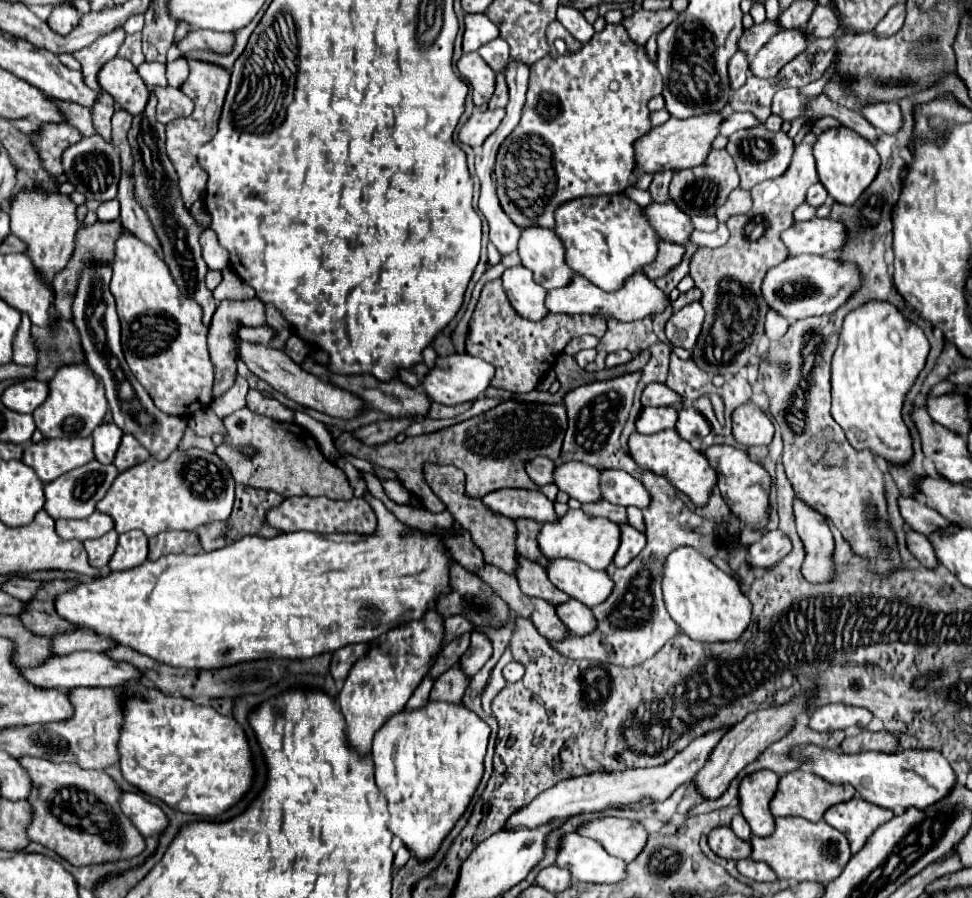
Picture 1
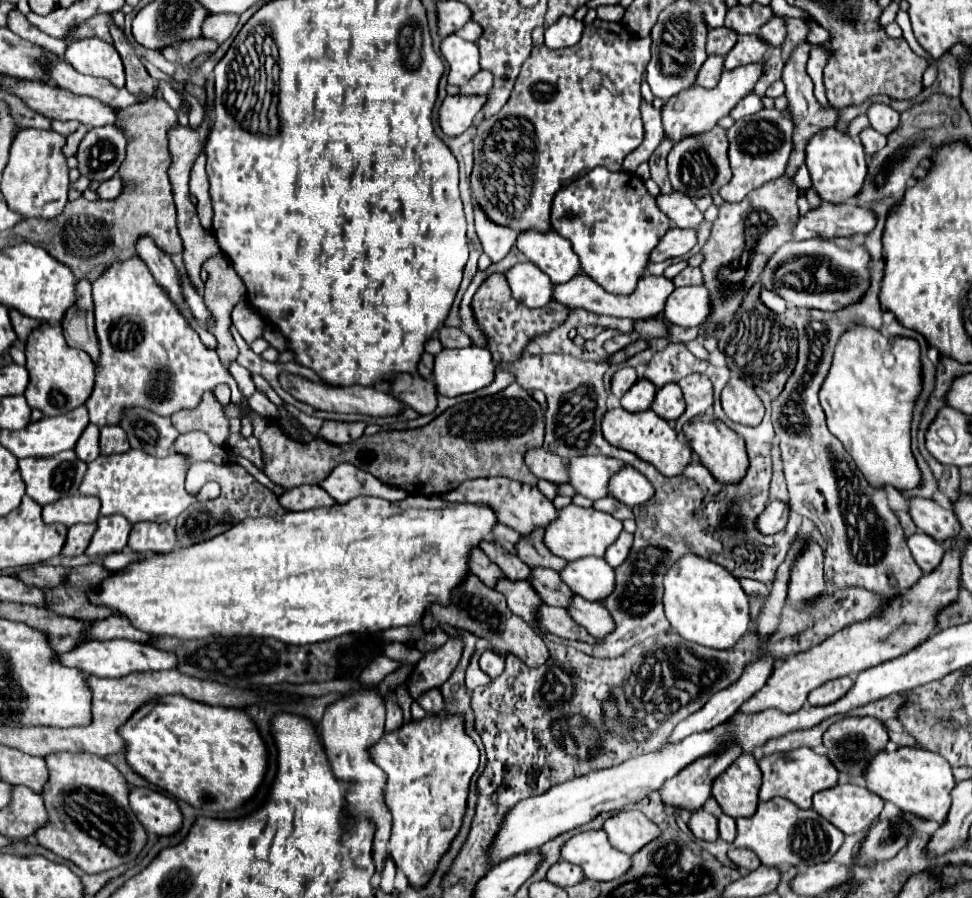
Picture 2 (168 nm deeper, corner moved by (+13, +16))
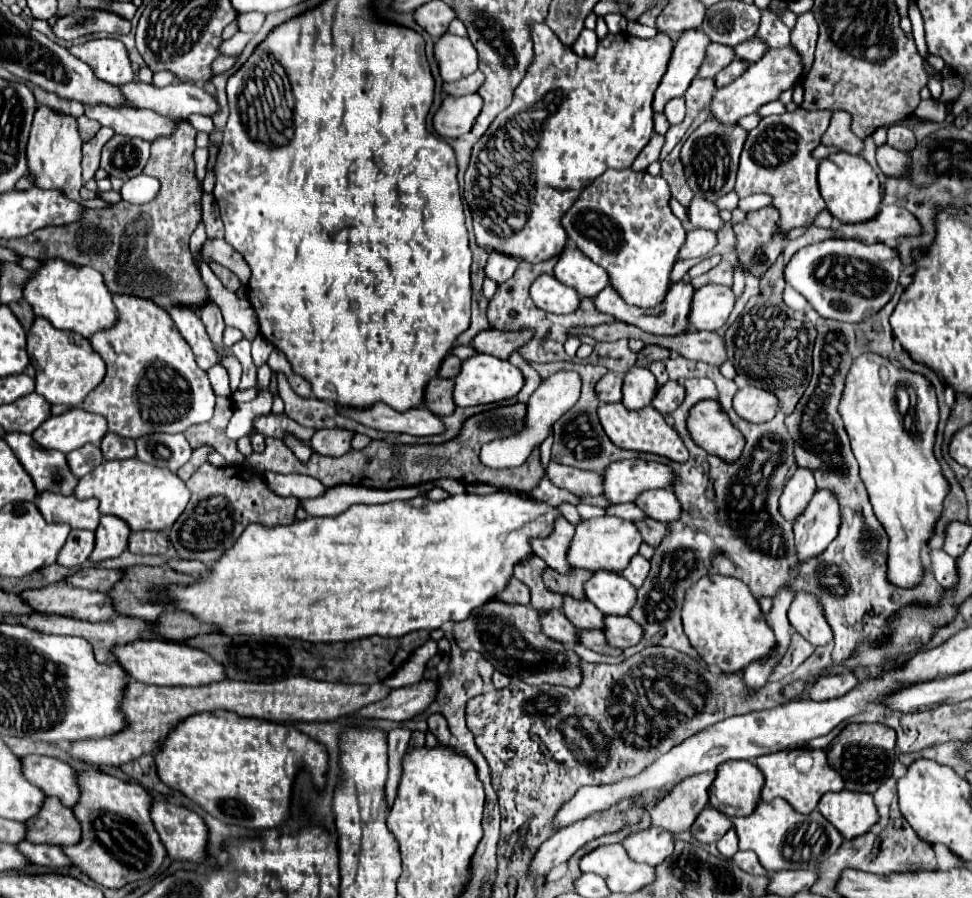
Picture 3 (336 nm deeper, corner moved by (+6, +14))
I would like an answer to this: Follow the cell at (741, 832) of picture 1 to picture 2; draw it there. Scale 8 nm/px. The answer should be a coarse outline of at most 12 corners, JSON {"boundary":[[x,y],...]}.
{"boundary":[[722,814],[718,826],[720,838],[732,842],[736,838],[736,820]]}

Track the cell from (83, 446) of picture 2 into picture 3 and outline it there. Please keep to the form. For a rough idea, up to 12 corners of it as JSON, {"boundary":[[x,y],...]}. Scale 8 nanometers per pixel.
{"boundary":[[81,446],[67,454],[67,464],[77,478],[101,462],[97,446]]}

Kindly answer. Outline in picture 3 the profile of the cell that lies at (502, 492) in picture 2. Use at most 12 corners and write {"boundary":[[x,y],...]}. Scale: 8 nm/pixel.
{"boundary":[[559,518],[533,552],[559,574],[571,574],[567,550],[575,528]]}

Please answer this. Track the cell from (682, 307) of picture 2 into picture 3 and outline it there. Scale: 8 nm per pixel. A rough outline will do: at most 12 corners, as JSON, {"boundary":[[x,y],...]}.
{"boundary":[[705,284],[691,304],[695,330],[719,330],[735,306],[723,284]]}

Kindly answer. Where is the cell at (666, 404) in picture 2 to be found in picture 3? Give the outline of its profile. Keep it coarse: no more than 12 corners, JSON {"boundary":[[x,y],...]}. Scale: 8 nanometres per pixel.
{"boundary":[[667,382],[657,388],[651,406],[661,414],[679,408],[683,384]]}

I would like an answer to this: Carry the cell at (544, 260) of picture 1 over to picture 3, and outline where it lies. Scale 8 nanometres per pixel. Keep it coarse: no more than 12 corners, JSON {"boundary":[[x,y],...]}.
{"boundary":[[569,246],[555,278],[593,298],[611,282],[601,266]]}

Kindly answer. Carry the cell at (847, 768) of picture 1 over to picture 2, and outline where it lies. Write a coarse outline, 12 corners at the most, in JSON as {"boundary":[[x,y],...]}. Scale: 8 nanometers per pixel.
{"boundary":[[880,750],[866,788],[942,824],[956,784],[938,752]]}

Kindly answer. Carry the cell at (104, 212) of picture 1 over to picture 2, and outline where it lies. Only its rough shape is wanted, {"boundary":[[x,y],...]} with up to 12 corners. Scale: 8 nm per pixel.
{"boundary":[[118,176],[104,180],[96,190],[98,198],[116,198],[122,192]]}

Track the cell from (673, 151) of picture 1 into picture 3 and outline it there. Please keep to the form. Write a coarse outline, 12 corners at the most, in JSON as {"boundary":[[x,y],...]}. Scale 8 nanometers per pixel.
{"boundary":[[793,46],[769,48],[709,108],[737,124],[795,86],[803,60]]}

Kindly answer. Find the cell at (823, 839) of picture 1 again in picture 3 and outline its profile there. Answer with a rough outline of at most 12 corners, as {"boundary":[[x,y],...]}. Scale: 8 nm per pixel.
{"boundary":[[783,798],[731,818],[769,874],[815,868],[843,836]]}

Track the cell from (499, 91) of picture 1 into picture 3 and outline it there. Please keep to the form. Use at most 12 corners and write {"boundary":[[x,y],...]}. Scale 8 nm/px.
{"boundary":[[483,74],[443,82],[443,92],[451,96],[465,96],[479,90]]}

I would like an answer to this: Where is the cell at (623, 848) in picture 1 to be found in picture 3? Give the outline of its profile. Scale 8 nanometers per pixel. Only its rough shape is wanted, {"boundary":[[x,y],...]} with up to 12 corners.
{"boundary":[[663,828],[631,834],[623,846],[635,862],[659,866],[671,856]]}

